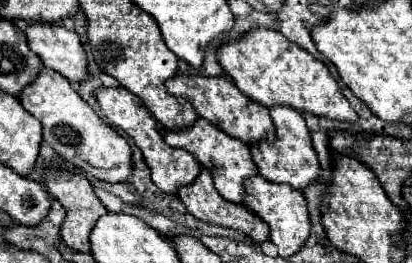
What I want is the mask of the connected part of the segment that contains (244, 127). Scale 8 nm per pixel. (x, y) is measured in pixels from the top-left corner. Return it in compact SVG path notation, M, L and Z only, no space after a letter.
M179 74L171 80L167 80L167 90L173 96L191 102L195 112L201 118L209 120L213 126L217 126L225 134L243 140L245 144L273 142L275 140L275 126L273 126L273 120L269 116L269 110L259 106L257 102L249 100L229 78L223 78L223 76L207 78L207 76L199 76L199 74L191 74L191 76Z

